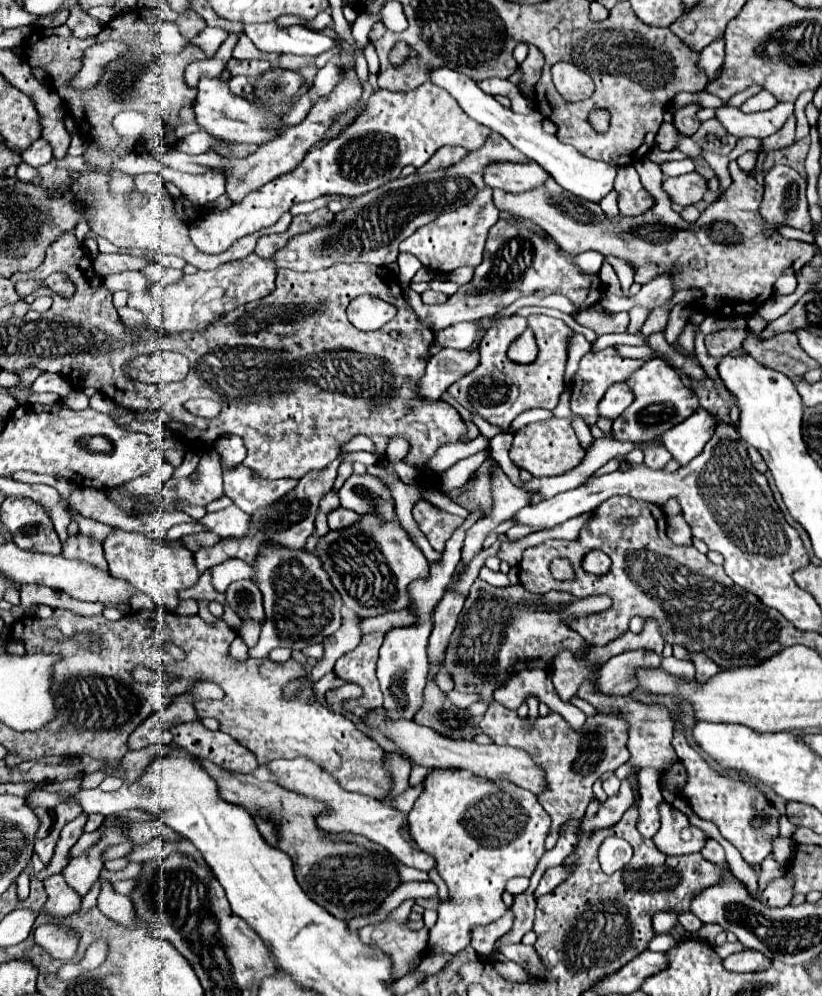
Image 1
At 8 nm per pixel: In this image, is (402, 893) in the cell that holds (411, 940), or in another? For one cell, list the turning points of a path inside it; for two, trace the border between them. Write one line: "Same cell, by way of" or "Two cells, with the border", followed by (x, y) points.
Two cells, with the border (358, 931), (361, 927), (365, 927), (366, 924), (385, 920), (386, 916), (399, 907), (403, 901), (407, 899), (416, 900)

